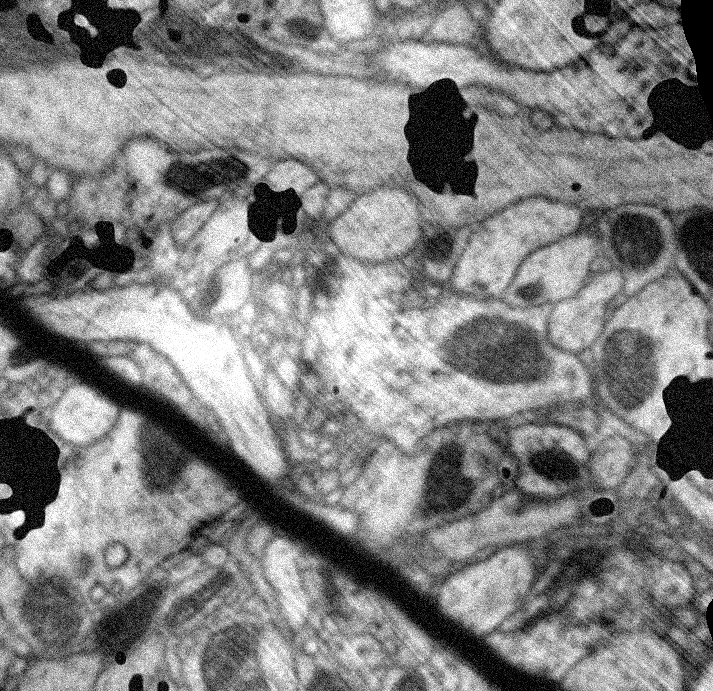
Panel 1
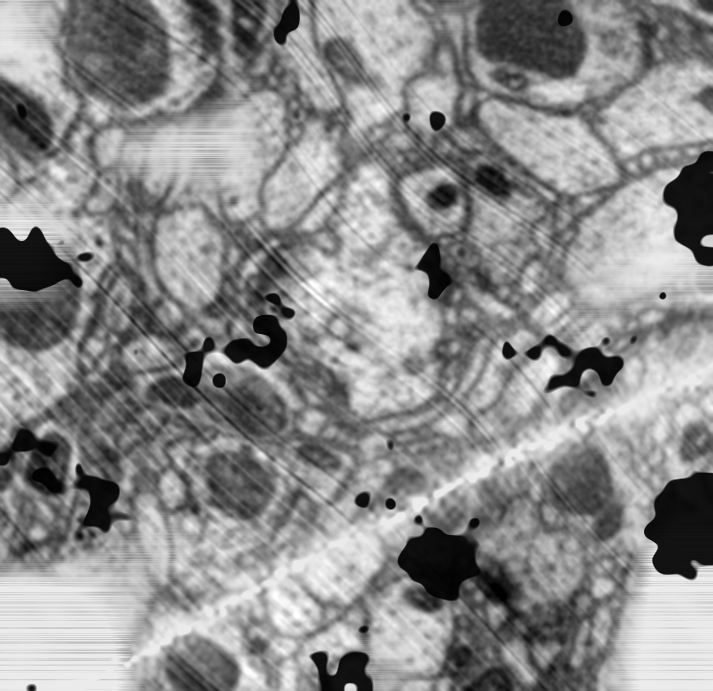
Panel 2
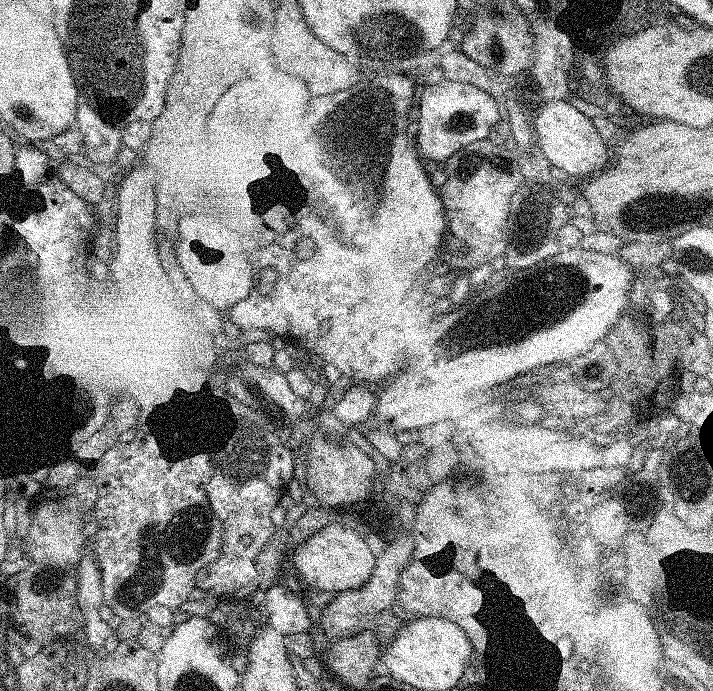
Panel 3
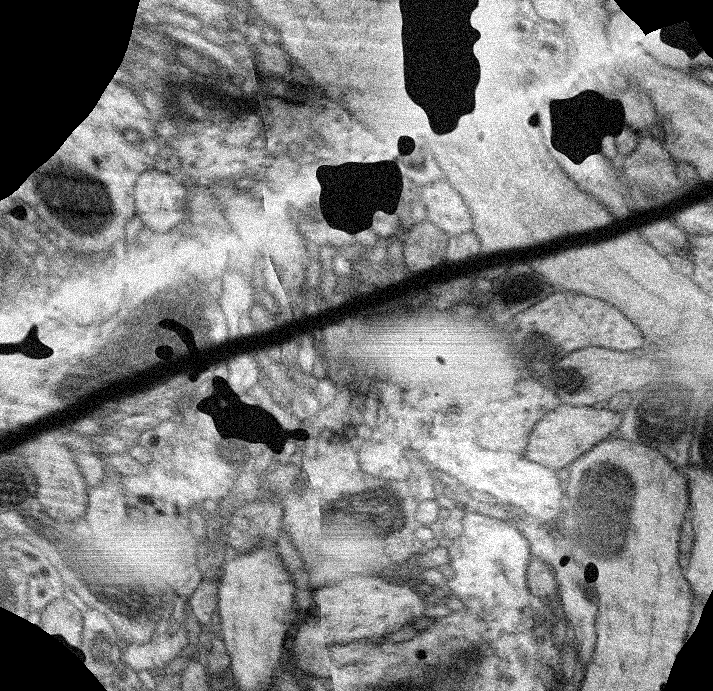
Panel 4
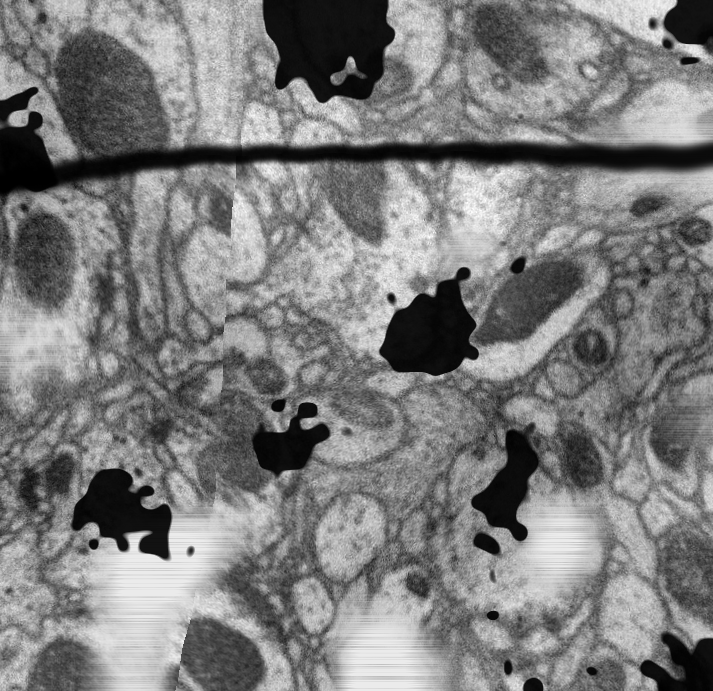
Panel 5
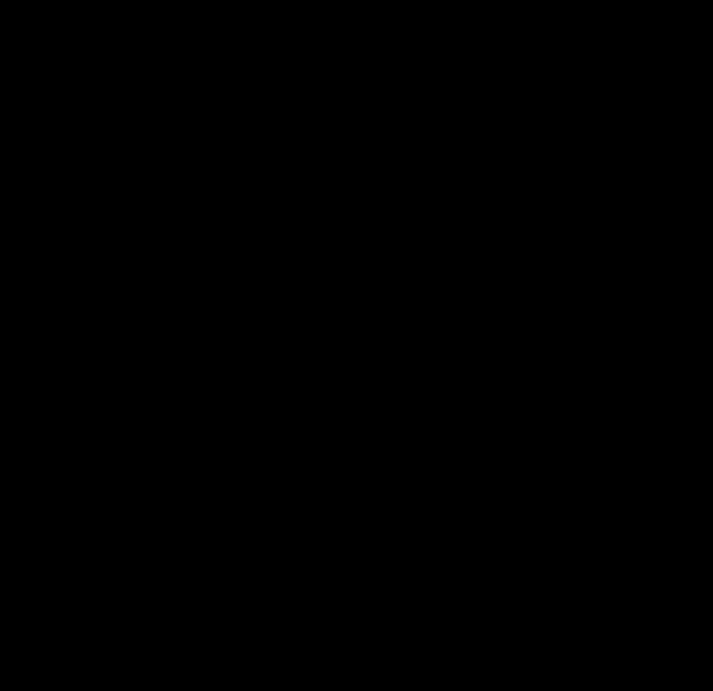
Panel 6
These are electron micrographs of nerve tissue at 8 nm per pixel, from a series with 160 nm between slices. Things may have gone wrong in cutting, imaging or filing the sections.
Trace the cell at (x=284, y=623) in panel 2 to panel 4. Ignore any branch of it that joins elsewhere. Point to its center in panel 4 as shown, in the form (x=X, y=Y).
(x=160, y=201)

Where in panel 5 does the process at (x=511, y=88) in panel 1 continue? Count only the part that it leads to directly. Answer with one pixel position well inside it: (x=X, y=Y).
(x=118, y=75)

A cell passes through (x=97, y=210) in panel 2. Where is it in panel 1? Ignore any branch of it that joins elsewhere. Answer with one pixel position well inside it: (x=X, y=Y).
(x=453, y=26)

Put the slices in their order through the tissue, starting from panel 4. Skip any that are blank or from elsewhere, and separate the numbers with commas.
4, 1, 3, 5, 2

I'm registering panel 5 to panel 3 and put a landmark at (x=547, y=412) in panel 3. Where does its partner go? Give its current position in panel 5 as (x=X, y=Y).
(x=562, y=390)

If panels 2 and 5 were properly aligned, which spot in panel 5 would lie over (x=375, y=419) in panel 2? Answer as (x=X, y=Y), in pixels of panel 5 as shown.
(x=380, y=368)

